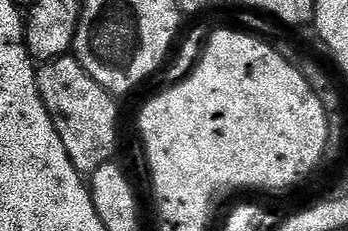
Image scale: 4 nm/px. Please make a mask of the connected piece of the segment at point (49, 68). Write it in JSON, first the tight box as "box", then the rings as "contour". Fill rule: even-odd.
{"box":[38,54,119,174],"contour":[[[72,54],[45,61],[38,68],[40,98],[68,150],[68,158],[83,174],[92,174],[100,166],[111,163],[118,152],[119,101]],[[118,103],[118,104],[117,104]]]}

